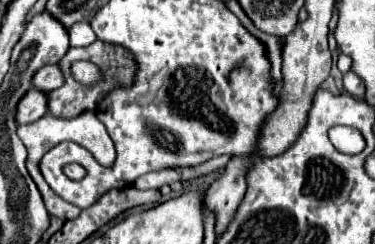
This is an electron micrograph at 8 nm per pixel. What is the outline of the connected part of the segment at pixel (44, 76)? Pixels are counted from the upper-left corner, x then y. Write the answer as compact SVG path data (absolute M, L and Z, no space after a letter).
M44 66L32 76L32 86L38 88L40 92L56 90L62 84L64 84L64 80L62 80L62 72L58 66Z

